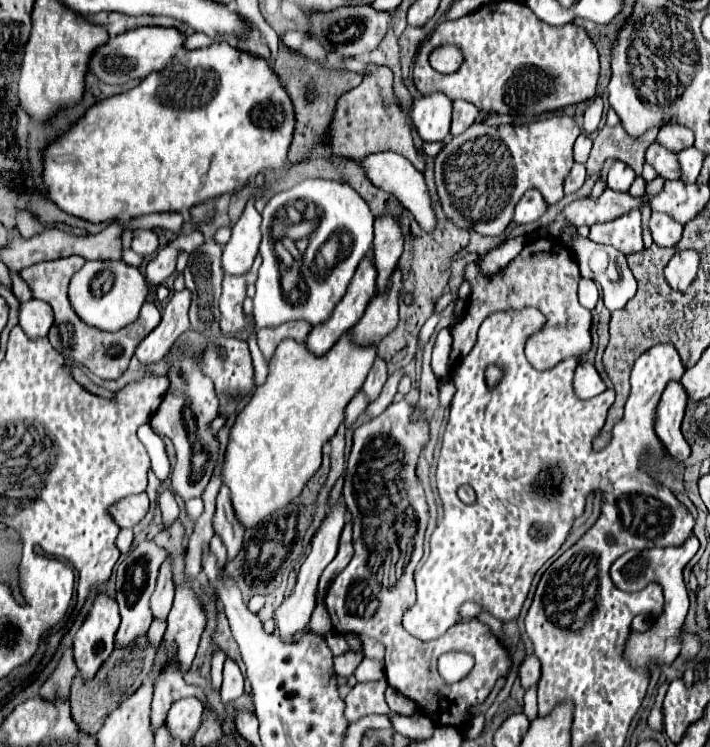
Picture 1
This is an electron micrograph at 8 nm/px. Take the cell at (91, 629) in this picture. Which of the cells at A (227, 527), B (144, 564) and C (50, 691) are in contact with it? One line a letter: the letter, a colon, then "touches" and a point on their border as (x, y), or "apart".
A: apart
B: touches (120, 620)
C: touches (74, 660)

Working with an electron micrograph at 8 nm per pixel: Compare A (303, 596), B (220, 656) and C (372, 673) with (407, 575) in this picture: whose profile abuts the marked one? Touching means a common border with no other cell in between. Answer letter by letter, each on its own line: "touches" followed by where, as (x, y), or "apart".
A: touches (344, 503)
B: apart
C: touches (384, 669)

